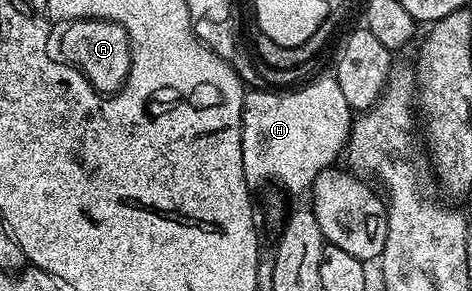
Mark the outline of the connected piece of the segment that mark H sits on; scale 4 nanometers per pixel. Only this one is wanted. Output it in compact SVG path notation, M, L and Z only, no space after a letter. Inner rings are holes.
M320 77L311 83L296 86L294 89L247 89L243 93L243 168L247 186L258 189L262 183L272 179L280 183L291 195L310 192L315 179L322 171L328 170L335 158L344 154L347 139L351 135L353 112L341 85L333 77Z

